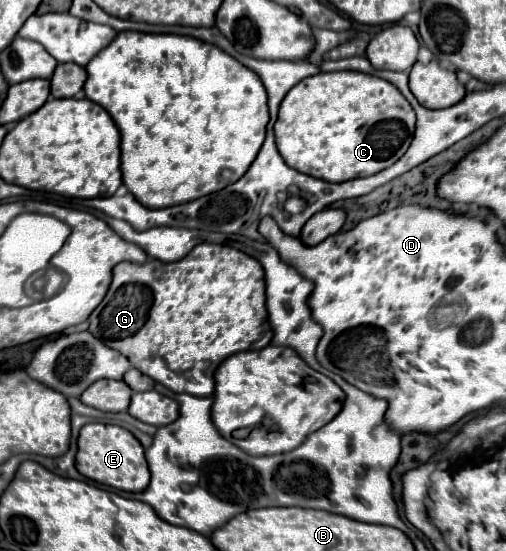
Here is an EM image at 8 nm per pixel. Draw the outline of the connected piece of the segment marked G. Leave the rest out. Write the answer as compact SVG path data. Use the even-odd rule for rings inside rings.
M199 243L189 255L175 263L147 261L143 265L123 261L113 269L113 283L103 303L91 313L89 331L107 347L123 353L133 367L175 393L211 397L215 391L215 369L231 355L263 349L273 331L265 309L265 273L257 259L227 245Z

